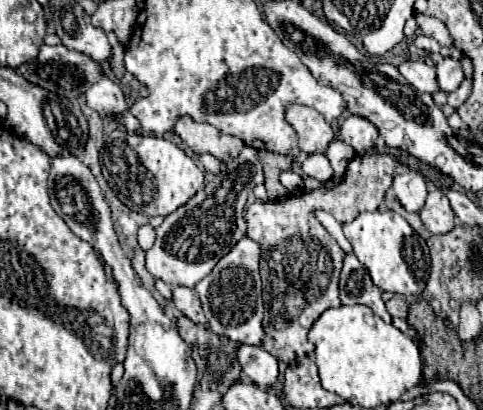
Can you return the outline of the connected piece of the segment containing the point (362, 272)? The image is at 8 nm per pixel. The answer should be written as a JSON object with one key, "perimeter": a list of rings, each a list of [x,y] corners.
{"perimeter":[[[346,255],[342,275],[340,275],[340,301],[342,305],[366,305],[382,319],[388,315],[382,291],[372,283],[368,269],[354,257]]]}

